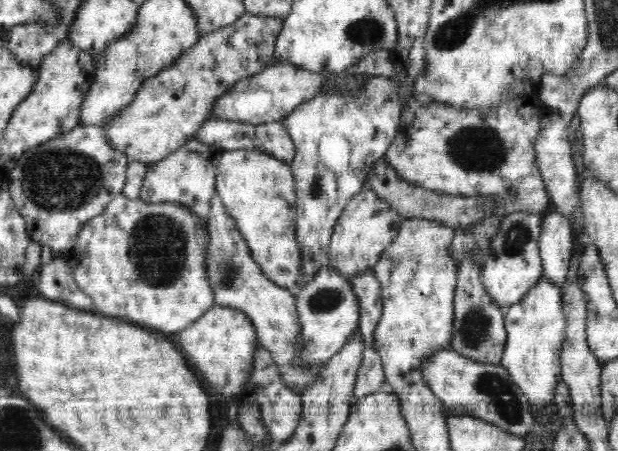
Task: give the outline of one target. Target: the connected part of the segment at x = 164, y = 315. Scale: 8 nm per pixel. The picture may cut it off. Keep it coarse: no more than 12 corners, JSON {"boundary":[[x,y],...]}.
{"boundary":[[122,193],[69,252],[98,313],[156,333],[215,305],[208,232]]}

